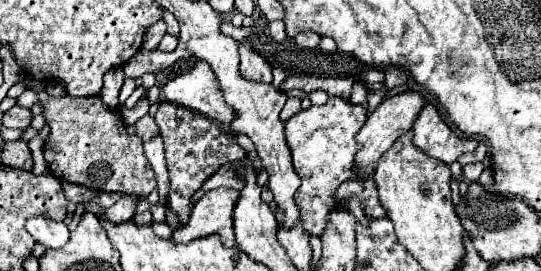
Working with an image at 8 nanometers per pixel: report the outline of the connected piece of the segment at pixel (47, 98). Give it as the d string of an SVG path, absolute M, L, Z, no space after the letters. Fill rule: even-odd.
M28 75L26 85L38 93L42 115L50 125L50 137L44 145L44 159L52 175L62 181L84 185L96 191L122 191L134 195L148 195L156 187L154 171L144 155L142 141L136 135L122 131L122 117L104 107L96 97L52 97L46 93L46 83Z

